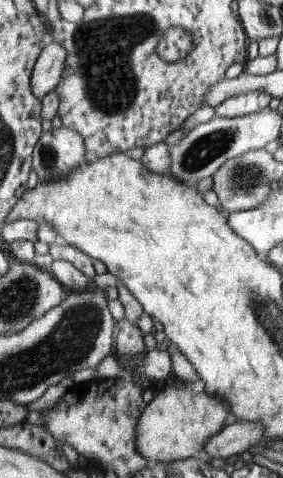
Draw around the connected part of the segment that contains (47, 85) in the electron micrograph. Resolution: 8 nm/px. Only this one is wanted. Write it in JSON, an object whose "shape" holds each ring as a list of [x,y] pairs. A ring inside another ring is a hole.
{"shape":[[[48,43],[42,50],[31,74],[30,86],[35,98],[42,100],[54,91],[59,79],[62,78],[65,60],[66,51],[60,43]]]}

